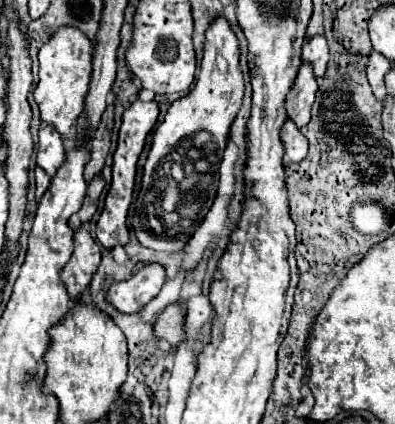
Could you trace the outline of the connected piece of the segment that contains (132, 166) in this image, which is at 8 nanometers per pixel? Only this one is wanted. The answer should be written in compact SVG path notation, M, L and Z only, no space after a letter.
M136 99L122 115L122 125L118 131L118 147L114 151L114 163L112 163L112 185L106 195L104 211L96 223L96 237L106 247L112 249L114 245L126 245L128 243L128 227L126 227L126 213L132 201L134 191L134 177L136 177L136 163L144 149L144 141L158 119L158 103L156 101L140 101Z

